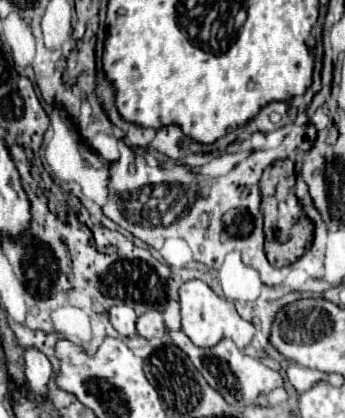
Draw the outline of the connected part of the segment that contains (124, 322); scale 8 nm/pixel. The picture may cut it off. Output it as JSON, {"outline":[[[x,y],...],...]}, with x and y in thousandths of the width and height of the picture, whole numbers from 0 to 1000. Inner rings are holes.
{"outline":[[[359,727],[319,737],[319,770],[325,770],[325,780],[342,789],[348,804],[383,809],[383,804],[394,799],[394,785],[388,785],[394,761],[400,761],[394,746],[388,746],[383,737],[359,732]]]}

